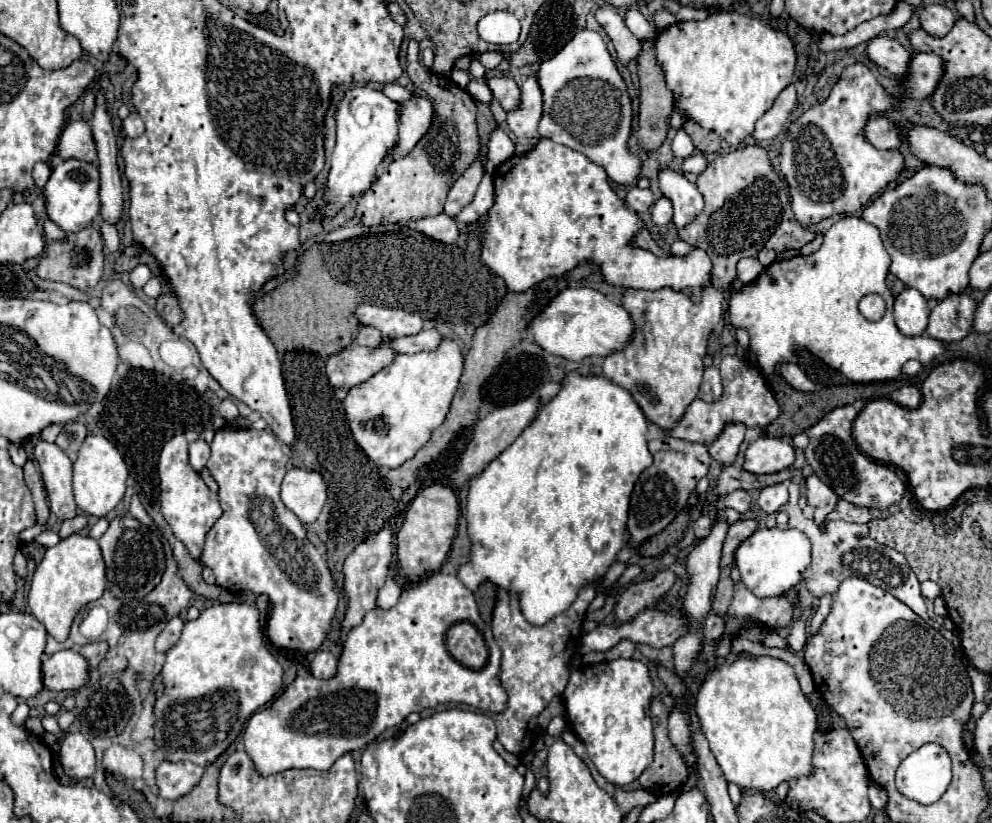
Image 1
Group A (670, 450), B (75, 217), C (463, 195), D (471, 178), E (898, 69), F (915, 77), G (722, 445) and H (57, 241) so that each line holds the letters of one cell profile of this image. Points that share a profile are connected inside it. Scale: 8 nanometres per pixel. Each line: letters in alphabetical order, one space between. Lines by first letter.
A
B
C D
E
F
G
H

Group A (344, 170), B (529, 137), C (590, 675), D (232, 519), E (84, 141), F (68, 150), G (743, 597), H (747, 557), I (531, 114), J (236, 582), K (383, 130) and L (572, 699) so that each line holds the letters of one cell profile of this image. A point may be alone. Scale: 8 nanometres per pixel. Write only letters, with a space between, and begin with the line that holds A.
A K
B I
C L
D J
E F
G
H

